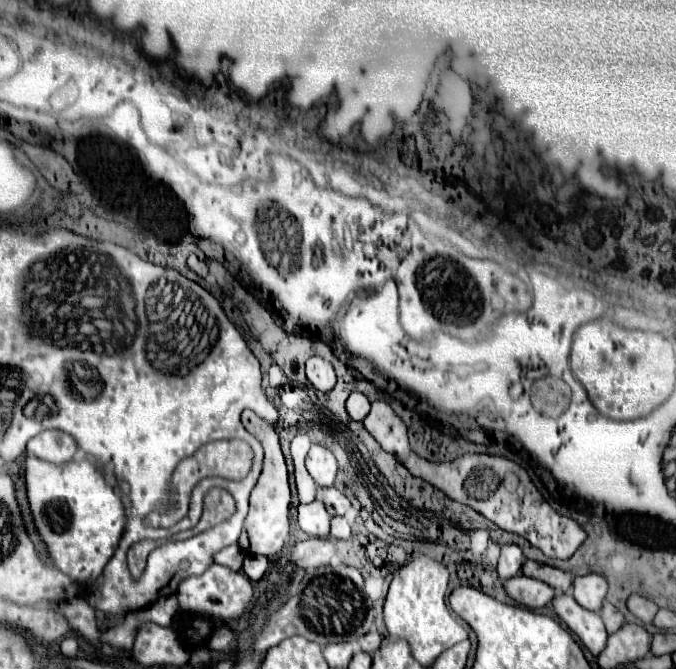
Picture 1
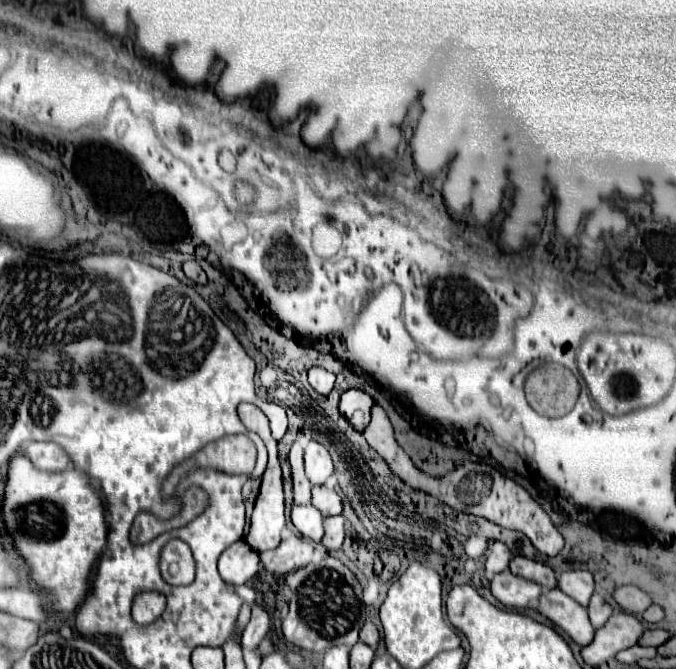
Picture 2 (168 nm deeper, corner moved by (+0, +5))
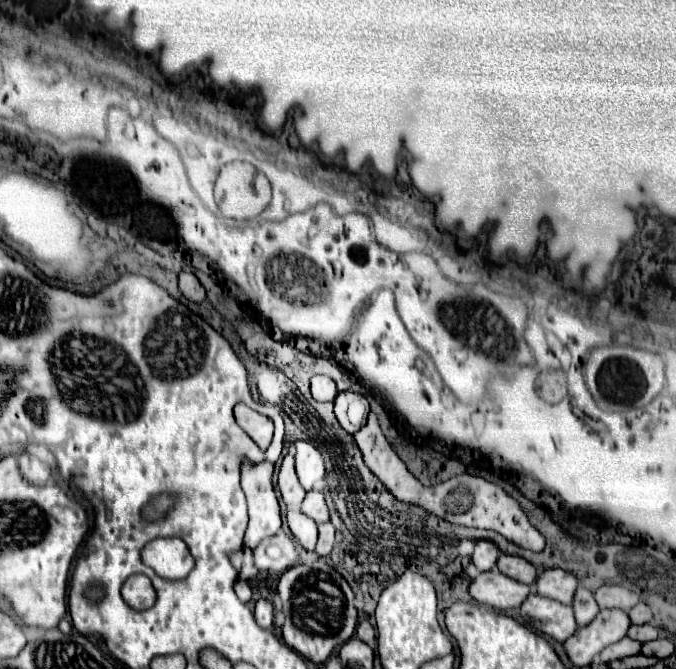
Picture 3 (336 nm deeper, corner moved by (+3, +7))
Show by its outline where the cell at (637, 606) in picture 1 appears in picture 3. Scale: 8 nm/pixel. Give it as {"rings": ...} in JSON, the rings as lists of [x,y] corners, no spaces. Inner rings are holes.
{"rings":[[[606,584],[596,590],[596,602],[600,604],[600,608],[620,608],[620,610],[628,612],[632,606],[636,606],[640,602],[640,598],[636,592],[632,592],[624,586]]]}

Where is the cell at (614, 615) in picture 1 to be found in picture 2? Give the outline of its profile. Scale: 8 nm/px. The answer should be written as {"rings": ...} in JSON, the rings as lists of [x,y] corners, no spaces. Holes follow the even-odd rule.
{"rings":[[[593,594],[589,606],[587,606],[587,612],[589,612],[589,620],[595,628],[601,628],[607,618],[613,614],[613,608],[599,596],[599,594]]]}

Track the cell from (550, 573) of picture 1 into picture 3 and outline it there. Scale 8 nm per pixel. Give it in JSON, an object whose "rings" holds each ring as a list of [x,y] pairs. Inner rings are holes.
{"rings":[[[500,554],[498,556],[498,570],[502,574],[506,574],[506,576],[522,582],[522,584],[530,584],[530,586],[536,584],[536,578],[538,578],[536,568],[528,560],[524,560],[520,556],[512,556],[512,554]]]}

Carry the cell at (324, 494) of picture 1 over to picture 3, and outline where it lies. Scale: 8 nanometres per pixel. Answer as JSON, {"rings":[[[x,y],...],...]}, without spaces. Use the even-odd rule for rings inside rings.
{"rings":[[[310,490],[302,502],[302,512],[312,516],[312,520],[316,522],[326,522],[330,520],[330,512],[328,512],[328,506],[326,506],[326,496],[322,492],[316,492],[316,490]]]}

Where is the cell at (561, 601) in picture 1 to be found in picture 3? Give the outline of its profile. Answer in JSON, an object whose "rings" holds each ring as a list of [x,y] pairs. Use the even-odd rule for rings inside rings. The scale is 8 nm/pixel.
{"rings":[[[530,594],[520,608],[520,614],[538,632],[552,636],[558,642],[566,642],[578,630],[572,606],[560,604],[556,600]]]}

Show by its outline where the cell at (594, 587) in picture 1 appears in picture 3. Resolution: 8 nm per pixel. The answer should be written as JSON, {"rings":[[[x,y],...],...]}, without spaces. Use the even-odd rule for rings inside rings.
{"rings":[[[560,568],[546,570],[536,580],[536,592],[540,596],[554,598],[562,604],[572,604],[578,586],[580,586],[578,578],[566,570],[560,570]]]}

